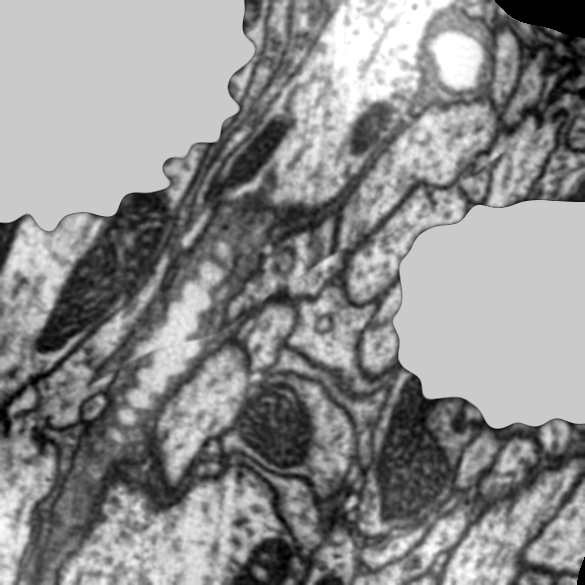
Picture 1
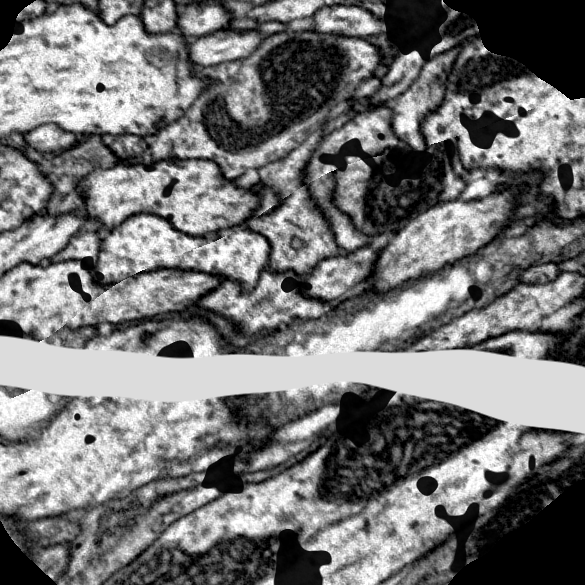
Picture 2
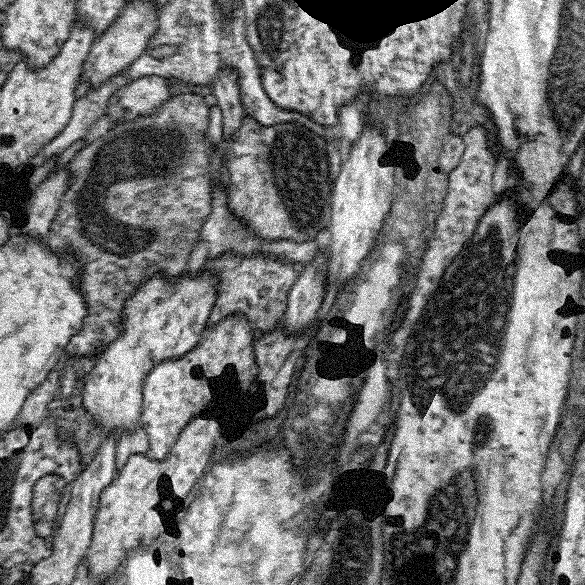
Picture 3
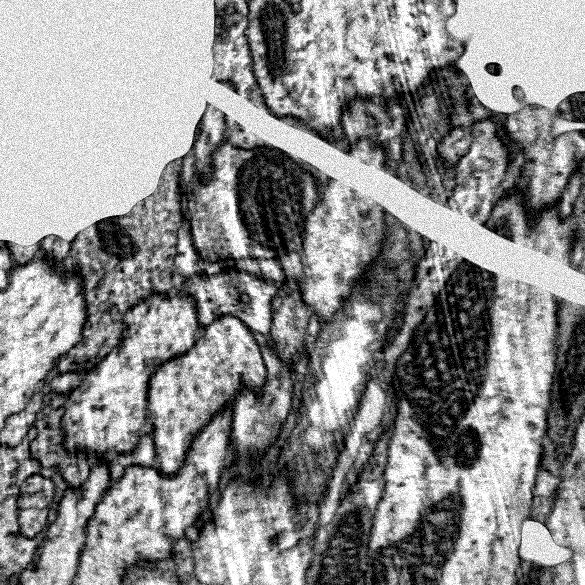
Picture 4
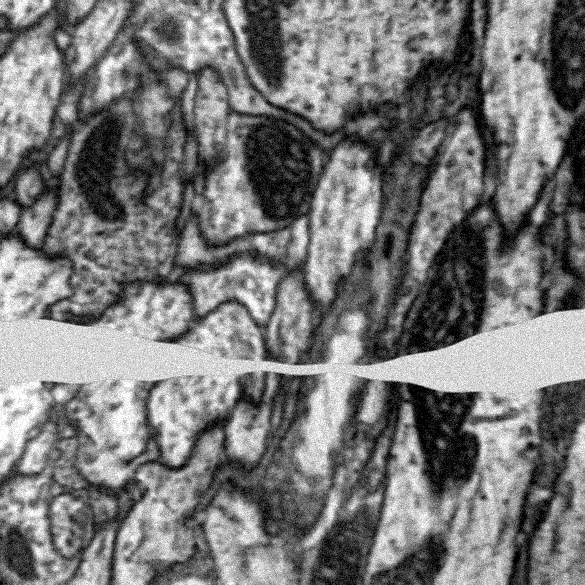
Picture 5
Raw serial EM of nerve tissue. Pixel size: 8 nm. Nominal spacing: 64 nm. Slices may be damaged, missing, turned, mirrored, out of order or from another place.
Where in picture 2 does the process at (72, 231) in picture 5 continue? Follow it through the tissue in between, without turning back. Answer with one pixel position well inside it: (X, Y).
(264, 106)

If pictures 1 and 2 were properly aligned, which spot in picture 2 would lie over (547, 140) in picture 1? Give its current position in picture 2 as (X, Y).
(0, 244)

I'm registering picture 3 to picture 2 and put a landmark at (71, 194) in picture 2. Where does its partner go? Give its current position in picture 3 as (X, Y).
(95, 409)

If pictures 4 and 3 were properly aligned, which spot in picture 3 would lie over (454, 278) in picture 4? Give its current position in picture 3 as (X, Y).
(458, 268)

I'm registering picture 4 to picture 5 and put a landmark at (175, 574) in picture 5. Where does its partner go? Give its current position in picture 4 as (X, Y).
(150, 577)

